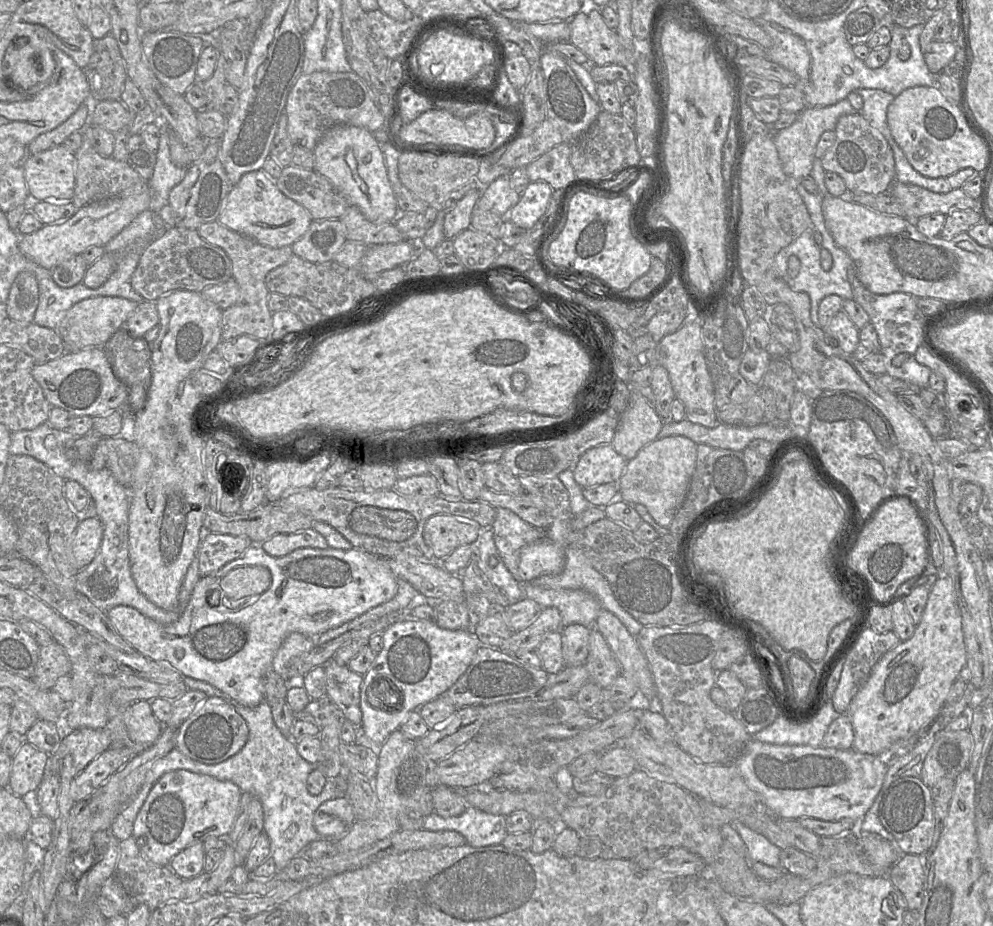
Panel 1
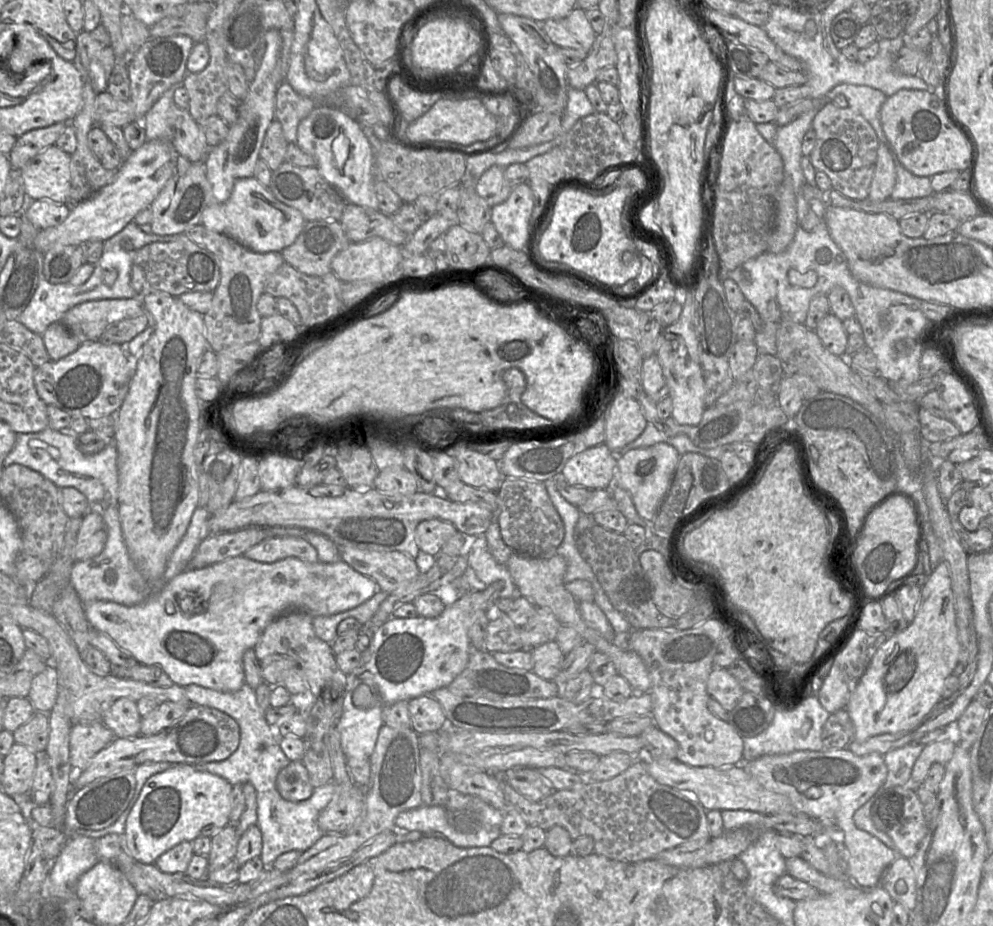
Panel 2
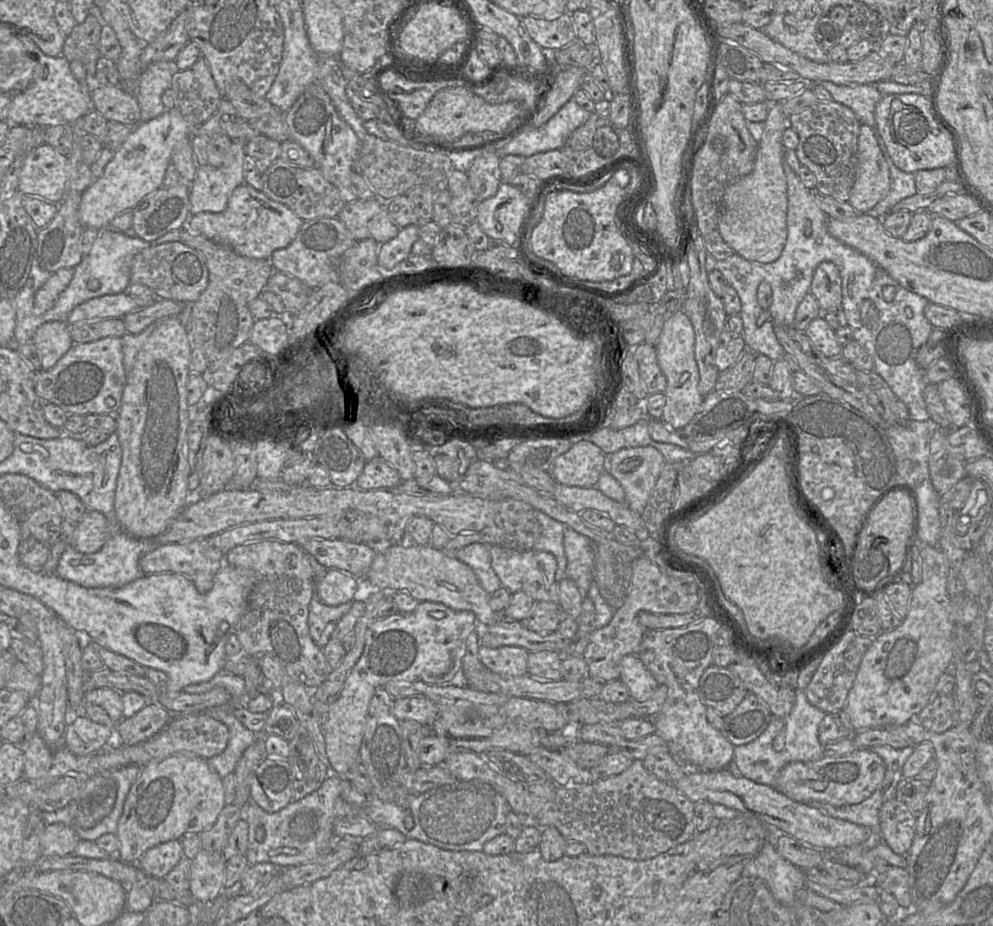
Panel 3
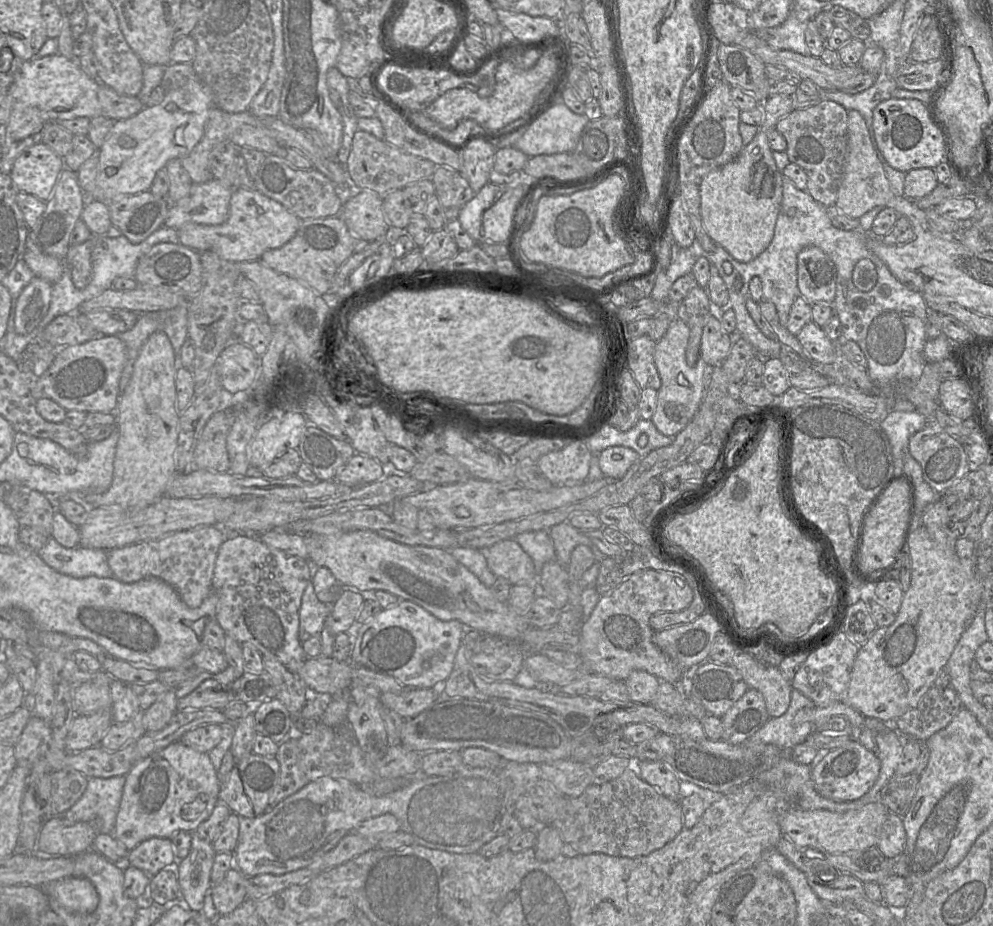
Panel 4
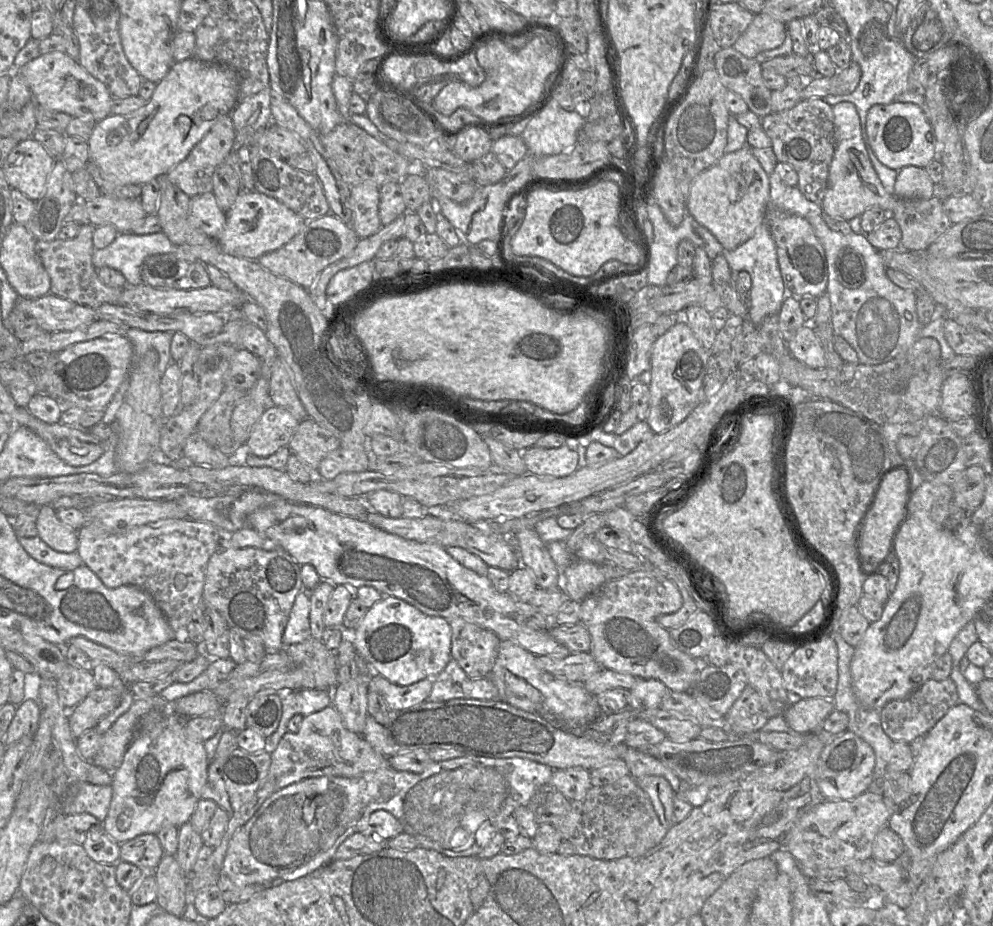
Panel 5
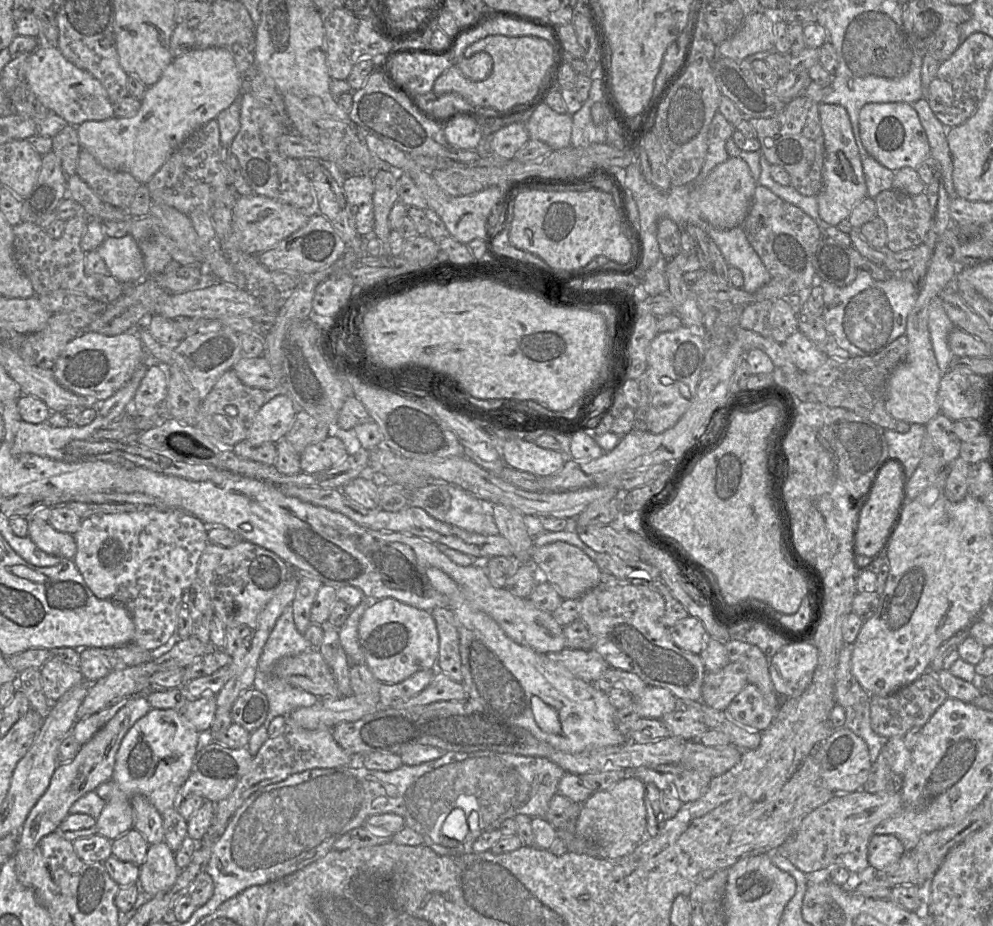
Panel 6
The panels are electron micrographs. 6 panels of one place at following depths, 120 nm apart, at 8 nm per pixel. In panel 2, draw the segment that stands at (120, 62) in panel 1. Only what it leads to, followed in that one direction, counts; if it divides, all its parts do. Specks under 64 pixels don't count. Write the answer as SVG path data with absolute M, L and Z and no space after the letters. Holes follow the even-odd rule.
M102 24L93 31L82 30L78 33L72 63L83 80L91 83L96 94L107 91L116 56L109 33Z

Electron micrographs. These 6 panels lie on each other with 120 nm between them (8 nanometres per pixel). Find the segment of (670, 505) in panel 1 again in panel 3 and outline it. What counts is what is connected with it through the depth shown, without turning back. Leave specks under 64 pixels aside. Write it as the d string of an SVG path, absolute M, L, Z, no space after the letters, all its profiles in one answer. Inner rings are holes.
M652 446L623 448L606 455L605 471L622 486L629 508L641 515L665 464L664 456Z

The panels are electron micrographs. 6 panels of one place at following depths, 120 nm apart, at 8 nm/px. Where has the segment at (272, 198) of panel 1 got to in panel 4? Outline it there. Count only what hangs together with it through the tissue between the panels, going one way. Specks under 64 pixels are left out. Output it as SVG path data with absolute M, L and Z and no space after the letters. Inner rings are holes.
M239 187L233 190L227 220L220 225L187 223L178 230L179 243L197 252L211 251L222 259L231 262L260 260L262 254L270 249L280 248L296 234L301 219L288 211L279 202L265 196L257 189Z

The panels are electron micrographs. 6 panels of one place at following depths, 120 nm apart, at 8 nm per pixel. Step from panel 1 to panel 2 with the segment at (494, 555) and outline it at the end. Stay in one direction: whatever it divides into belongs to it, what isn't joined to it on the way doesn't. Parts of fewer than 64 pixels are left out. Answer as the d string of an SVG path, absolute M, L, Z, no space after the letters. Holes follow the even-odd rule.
M484 534L476 536L476 539L471 542L467 564L477 578L487 586L497 581L504 582L503 588L498 591L498 597L513 597L514 600L518 596L505 565L497 563L490 554Z

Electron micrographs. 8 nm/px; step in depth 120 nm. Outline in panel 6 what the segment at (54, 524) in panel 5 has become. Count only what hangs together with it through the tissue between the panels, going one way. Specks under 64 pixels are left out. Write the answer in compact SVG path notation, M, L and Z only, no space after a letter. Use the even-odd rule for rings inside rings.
M30 519L28 537L45 553L73 559L77 545L72 534L54 529L48 521Z

